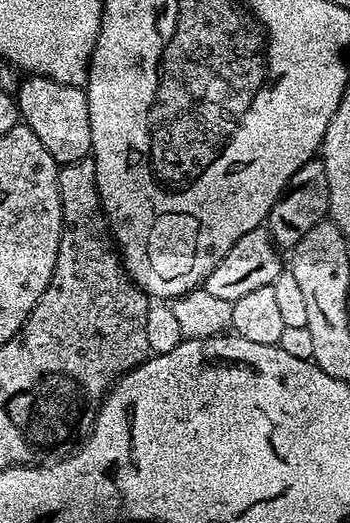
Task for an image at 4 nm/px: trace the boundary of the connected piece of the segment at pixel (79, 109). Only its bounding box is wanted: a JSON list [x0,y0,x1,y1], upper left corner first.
[16,76,92,165]

